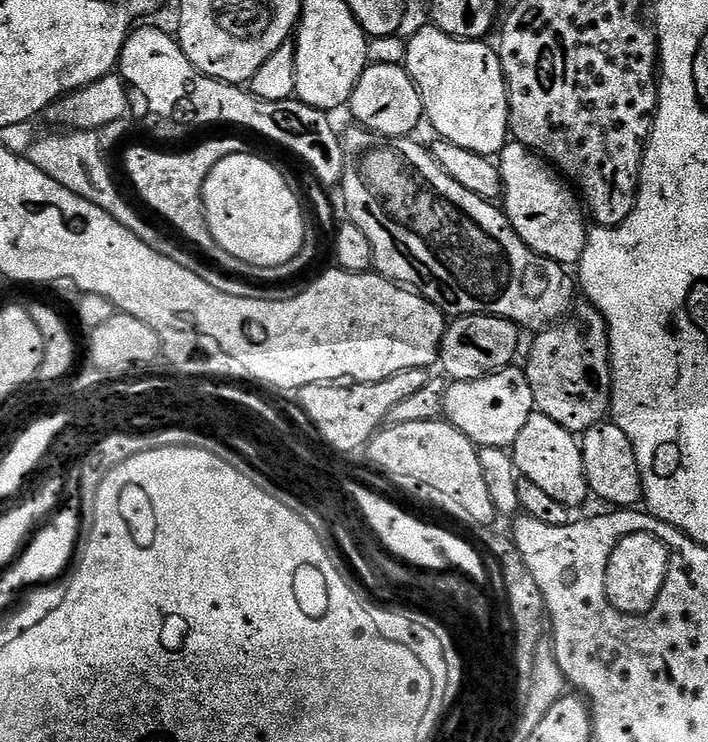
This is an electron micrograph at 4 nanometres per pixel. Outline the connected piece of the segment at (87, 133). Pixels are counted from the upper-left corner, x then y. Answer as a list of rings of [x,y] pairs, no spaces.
[[[92,130],[63,131],[57,136],[44,136],[41,140],[39,137],[26,153],[26,159],[34,166],[38,166],[38,170],[42,170],[47,176],[54,178],[54,182],[58,182],[62,186],[66,186],[66,190],[86,198],[86,202],[94,202],[94,206],[102,206],[102,210],[106,210],[106,214],[110,214],[110,218],[122,222],[122,226],[126,226],[126,230],[130,230],[135,236],[142,238],[142,242],[146,242],[146,246],[150,246],[158,254],[170,258],[170,262],[178,262],[178,266],[186,266],[186,270],[198,274],[198,278],[210,282],[210,286],[214,286],[214,290],[222,290],[222,294],[230,294],[234,298],[254,298],[266,302],[290,302],[290,298],[296,296],[298,288],[295,283],[289,282],[283,286],[261,286],[249,284],[246,280],[237,280],[235,276],[229,276],[228,273],[220,271],[211,263],[205,262],[199,255],[189,251],[187,247],[179,248],[174,241],[167,240],[158,229],[151,228],[128,205],[127,198],[120,193],[119,186],[112,181],[112,172],[108,169],[107,162],[104,161],[105,153],[101,149],[99,135]]]

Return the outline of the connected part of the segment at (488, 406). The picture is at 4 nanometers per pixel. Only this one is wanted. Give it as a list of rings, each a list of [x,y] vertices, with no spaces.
[[[509,366],[501,372],[477,380],[457,380],[448,384],[444,399],[443,419],[453,424],[466,438],[470,438],[477,449],[506,448],[518,438],[526,418],[530,418],[536,407],[534,390],[530,390],[528,373],[523,367]]]

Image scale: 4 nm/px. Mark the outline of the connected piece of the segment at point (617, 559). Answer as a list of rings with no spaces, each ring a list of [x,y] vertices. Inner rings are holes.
[[[633,530],[614,541],[602,570],[602,590],[614,611],[630,618],[645,616],[654,610],[654,602],[658,602],[662,586],[666,586],[666,574],[670,574],[672,559],[674,546],[668,545],[663,537],[651,530]]]

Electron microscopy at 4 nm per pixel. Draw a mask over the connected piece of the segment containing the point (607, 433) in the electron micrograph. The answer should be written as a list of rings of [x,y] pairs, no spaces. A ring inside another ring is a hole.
[[[601,422],[583,432],[579,441],[589,493],[617,509],[639,505],[644,491],[638,470],[638,458],[634,458],[634,446],[630,446],[630,438],[626,438],[626,434],[622,434],[616,424]]]

